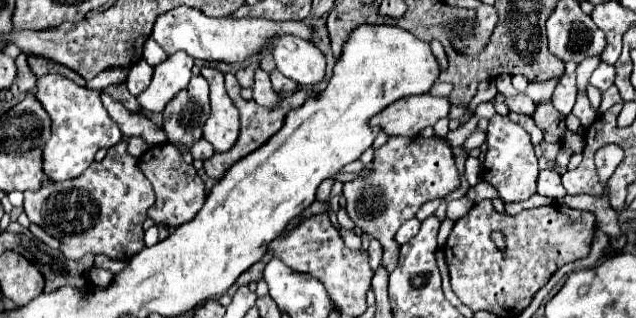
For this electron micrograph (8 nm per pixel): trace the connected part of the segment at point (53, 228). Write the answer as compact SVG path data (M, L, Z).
M120 141L118 145L108 149L108 155L100 163L92 163L92 167L82 173L82 177L76 177L74 181L42 181L42 187L38 191L26 191L24 193L24 211L28 219L58 241L62 241L62 253L70 259L78 259L86 253L102 253L110 259L122 259L128 261L136 253L144 249L144 229L142 223L146 221L148 209L154 205L154 189L150 181L140 173L138 161L128 155L126 143Z

